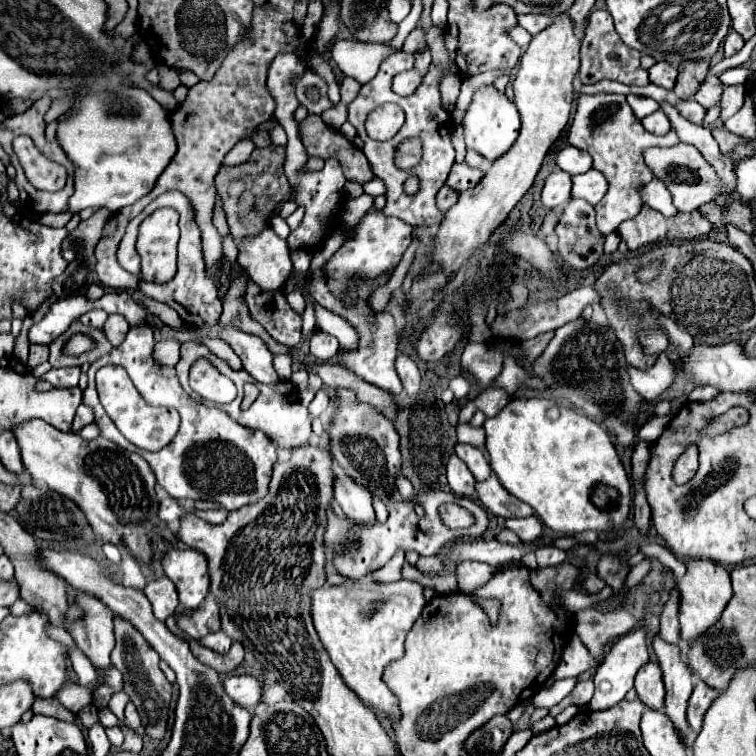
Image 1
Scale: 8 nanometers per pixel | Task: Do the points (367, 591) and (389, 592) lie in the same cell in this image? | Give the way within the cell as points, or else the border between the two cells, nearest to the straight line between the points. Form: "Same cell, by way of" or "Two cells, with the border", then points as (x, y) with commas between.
Same cell, by way of (377, 596)

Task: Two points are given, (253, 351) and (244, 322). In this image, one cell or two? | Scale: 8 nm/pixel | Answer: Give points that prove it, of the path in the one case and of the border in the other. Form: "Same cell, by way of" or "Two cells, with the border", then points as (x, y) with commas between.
Two cells, with the border (217, 324), (220, 327), (231, 327), (248, 331), (249, 334), (260, 337), (266, 343), (273, 356)

